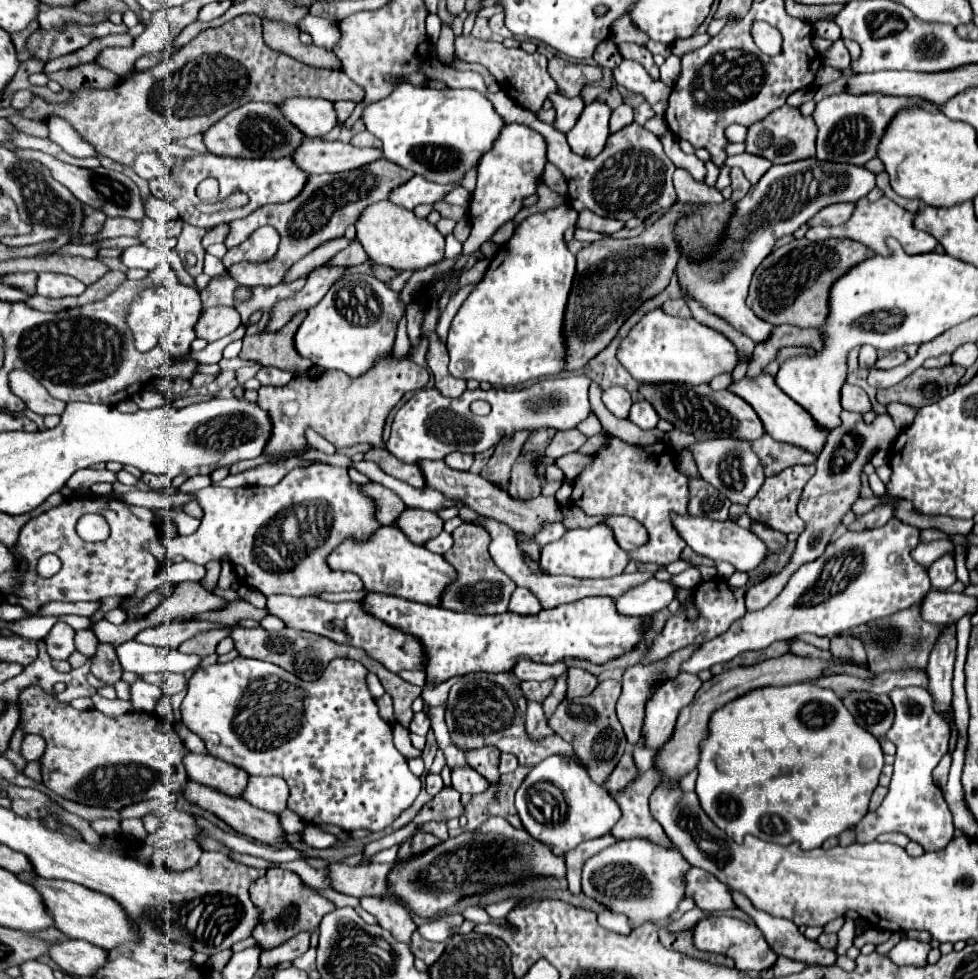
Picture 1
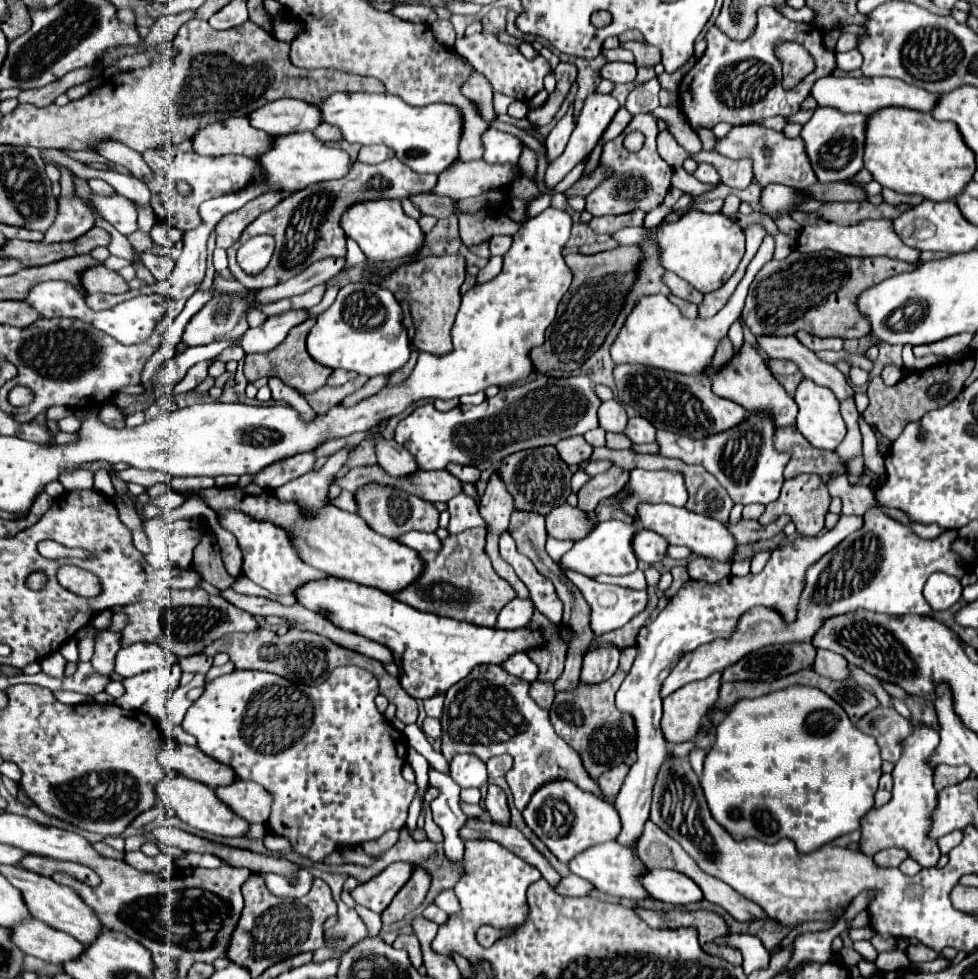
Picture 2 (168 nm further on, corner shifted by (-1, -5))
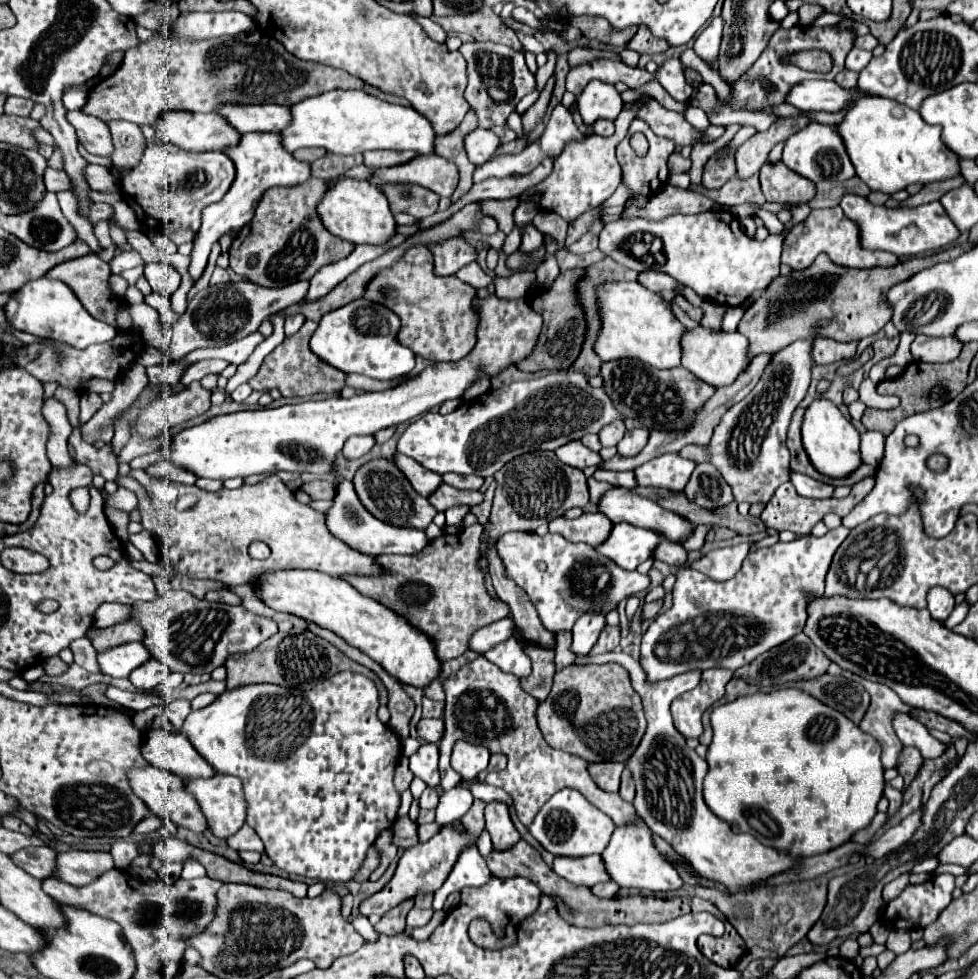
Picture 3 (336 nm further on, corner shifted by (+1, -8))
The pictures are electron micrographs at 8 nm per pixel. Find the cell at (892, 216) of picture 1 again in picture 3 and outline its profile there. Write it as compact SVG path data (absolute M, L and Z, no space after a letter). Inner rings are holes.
M841 207L829 209L813 209L811 215L791 231L783 243L783 263L791 265L795 271L811 267L817 255L827 253L835 265L853 267L853 269L871 269L871 267L893 267L897 263L897 255L887 251L869 251L859 245L859 229L857 225L845 217Z

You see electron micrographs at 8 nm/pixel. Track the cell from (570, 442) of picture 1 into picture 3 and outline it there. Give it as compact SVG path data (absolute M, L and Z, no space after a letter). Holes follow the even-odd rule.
M571 441L571 443L563 445L563 447L559 447L555 453L557 453L561 463L567 463L567 465L577 467L577 469L599 467L599 463L603 461L599 453L587 449L581 441Z

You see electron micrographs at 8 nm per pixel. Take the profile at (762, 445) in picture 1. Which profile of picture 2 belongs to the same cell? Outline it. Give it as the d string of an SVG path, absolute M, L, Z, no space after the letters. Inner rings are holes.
M779 428L773 436L773 446L777 452L789 452L791 460L785 466L783 476L793 478L797 474L819 474L819 476L829 476L831 472L845 474L847 466L843 466L837 458L835 452L823 452L813 448L809 440L801 436L797 428Z

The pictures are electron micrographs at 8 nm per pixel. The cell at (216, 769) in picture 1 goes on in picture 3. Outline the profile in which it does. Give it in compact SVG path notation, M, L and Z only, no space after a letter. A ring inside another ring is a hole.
M149 729L141 753L147 763L177 777L211 777L215 771L195 751L185 733L173 729Z

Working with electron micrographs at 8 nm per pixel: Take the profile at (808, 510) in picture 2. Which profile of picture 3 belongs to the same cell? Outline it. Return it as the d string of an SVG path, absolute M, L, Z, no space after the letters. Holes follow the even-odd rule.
M867 477L867 479L863 479L861 483L857 483L857 485L853 485L853 489L851 489L851 493L847 495L847 497L843 497L843 499L833 499L833 497L829 497L829 499L807 499L807 497L801 497L797 491L795 491L795 487L787 481L787 483L783 483L777 491L775 491L775 495L769 499L769 503L765 505L765 509L763 509L763 513L761 513L761 519L763 519L763 523L767 525L767 527L771 527L771 529L777 529L777 531L793 531L793 533L799 533L799 535L807 535L807 533L811 533L811 529L815 527L815 523L819 523L827 513L835 513L835 515L839 515L839 517L845 517L859 501L863 501L863 497L873 489L873 483L875 483L875 479L873 477Z

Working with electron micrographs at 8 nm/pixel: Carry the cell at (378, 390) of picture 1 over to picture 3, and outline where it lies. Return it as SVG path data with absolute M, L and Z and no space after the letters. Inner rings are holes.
M397 453L397 455L393 457L393 461L395 461L395 465L405 473L405 477L411 481L413 489L415 489L419 495L423 495L423 497L429 497L429 495L441 485L441 477L439 477L439 475L427 471L425 467L421 467L421 465L415 463L413 459L409 459L407 455Z

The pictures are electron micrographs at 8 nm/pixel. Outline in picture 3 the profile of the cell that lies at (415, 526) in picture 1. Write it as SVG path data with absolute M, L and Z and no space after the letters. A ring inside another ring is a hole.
M371 459L361 465L353 477L355 491L361 503L381 521L397 527L419 527L425 529L437 515L435 507L421 497L409 483L409 479L395 467L393 459Z

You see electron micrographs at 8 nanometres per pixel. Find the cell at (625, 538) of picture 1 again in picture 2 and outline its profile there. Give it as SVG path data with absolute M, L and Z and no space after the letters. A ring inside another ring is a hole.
M639 528L633 536L633 552L635 556L645 564L655 564L665 558L669 542L663 536L657 536L655 532L649 532L645 528Z

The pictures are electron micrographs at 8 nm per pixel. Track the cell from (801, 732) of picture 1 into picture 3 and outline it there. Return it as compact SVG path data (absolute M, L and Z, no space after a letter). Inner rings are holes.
M779 689L779 691L771 691L771 693L745 695L745 697L731 701L731 703L715 707L711 713L711 727L713 727L713 741L711 741L709 751L707 751L709 771L707 771L705 781L703 781L703 795L705 795L707 807L717 817L731 823L731 829L735 833L751 833L751 835L755 835L755 839L759 839L759 843L769 845L775 851L783 851L791 857L811 857L811 855L827 853L827 851L851 841L853 833L865 829L871 823L871 819L875 817L877 803L879 803L879 799L883 795L883 787L885 787L883 763L881 763L881 751L883 749L881 749L877 739L863 733L845 715L841 715L839 711L835 711L823 703L819 703L815 697L811 697L799 689Z

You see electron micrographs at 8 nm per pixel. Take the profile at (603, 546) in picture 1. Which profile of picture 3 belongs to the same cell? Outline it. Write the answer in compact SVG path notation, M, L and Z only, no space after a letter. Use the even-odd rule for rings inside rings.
M619 523L613 527L609 539L595 549L601 555L613 559L619 567L633 571L639 563L651 557L651 551L655 551L661 539L663 535L659 535L657 531L637 529L629 523Z

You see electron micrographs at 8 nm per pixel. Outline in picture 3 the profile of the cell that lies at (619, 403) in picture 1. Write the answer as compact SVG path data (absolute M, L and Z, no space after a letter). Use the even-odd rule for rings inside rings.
M615 421L615 423L611 423L599 431L599 441L603 447L613 447L623 439L623 435L625 435L623 421Z

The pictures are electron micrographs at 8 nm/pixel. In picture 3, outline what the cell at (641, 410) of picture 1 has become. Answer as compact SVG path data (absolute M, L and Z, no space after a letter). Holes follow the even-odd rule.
M633 429L633 431L627 431L625 437L619 441L617 449L619 449L619 455L623 457L635 457L637 453L641 453L641 449L647 445L647 439L649 439L649 431L647 429Z

